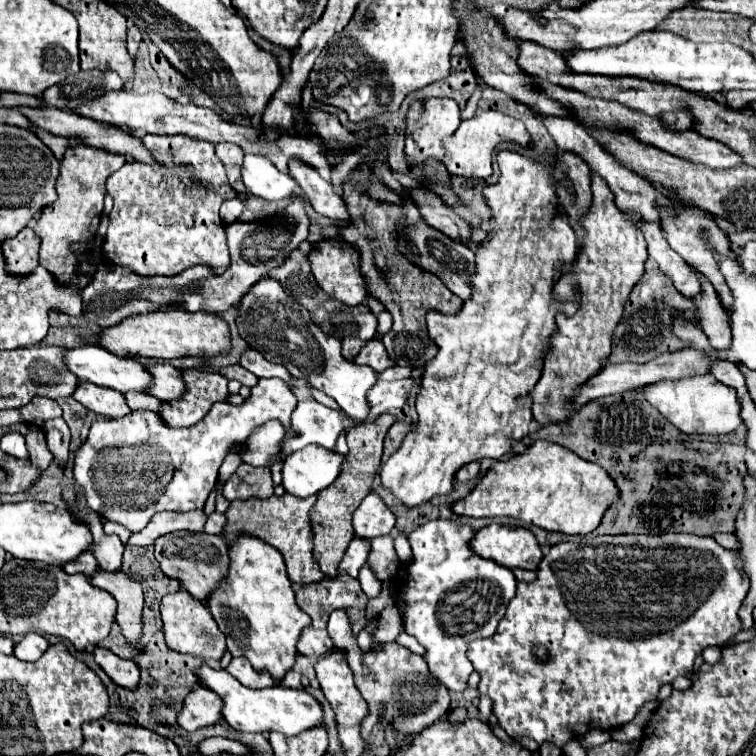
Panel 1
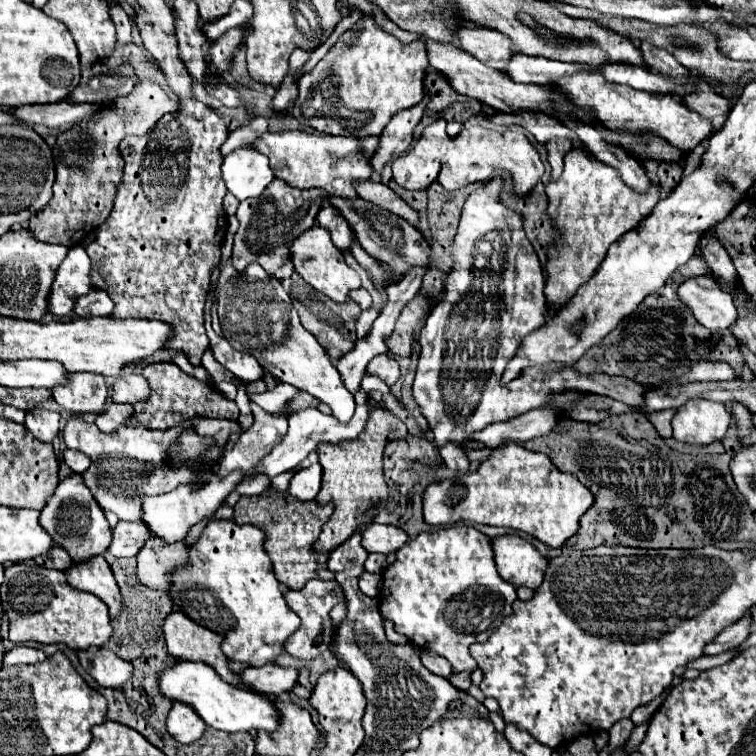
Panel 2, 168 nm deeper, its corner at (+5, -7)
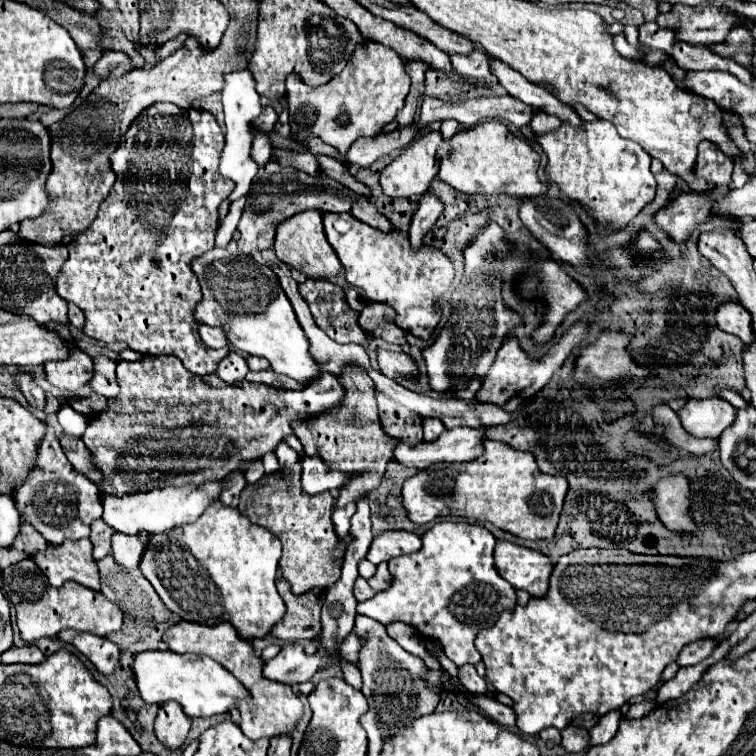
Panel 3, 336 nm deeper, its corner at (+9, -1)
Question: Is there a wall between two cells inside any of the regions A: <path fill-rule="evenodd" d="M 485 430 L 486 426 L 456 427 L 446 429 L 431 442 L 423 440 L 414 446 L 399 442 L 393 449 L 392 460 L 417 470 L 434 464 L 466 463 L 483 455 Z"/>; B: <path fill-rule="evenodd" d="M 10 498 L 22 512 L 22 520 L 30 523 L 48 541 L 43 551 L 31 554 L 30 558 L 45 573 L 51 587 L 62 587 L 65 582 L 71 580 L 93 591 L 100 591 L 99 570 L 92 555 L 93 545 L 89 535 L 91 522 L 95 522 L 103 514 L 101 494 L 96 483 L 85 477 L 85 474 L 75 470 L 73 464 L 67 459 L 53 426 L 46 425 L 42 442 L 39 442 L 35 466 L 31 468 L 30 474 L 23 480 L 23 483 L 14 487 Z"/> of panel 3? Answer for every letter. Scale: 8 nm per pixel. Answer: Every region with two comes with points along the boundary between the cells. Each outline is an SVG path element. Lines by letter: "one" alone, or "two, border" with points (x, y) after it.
A: one
B: two, border (88, 538), (66, 539), (57, 545), (47, 542)

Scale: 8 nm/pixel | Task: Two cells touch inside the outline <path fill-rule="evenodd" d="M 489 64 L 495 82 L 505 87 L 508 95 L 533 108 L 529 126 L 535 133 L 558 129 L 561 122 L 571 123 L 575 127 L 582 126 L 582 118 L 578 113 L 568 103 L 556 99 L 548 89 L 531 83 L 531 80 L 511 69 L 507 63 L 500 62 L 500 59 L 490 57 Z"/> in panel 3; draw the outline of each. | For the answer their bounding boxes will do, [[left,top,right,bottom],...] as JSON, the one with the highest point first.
[[489,57,582,127],[529,108,561,133]]

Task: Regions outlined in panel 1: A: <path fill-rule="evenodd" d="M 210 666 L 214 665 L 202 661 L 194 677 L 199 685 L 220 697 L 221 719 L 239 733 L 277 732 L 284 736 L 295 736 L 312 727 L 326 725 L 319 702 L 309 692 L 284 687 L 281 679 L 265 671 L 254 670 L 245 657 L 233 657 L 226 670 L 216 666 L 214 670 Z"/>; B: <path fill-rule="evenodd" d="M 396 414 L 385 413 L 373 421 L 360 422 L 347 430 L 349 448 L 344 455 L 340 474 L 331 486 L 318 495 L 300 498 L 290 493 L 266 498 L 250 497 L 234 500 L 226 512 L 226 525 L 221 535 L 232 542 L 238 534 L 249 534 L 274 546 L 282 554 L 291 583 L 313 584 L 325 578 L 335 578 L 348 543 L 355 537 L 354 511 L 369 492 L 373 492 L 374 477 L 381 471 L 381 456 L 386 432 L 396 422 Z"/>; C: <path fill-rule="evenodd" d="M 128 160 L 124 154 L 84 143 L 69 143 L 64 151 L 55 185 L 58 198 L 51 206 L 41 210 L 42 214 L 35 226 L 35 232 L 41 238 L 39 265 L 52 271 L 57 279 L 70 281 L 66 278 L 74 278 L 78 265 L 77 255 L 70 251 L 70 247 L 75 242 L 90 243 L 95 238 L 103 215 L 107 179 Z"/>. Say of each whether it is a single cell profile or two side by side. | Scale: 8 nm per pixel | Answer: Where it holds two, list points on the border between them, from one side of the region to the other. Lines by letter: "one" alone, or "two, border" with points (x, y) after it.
A: two, border (225, 670), (248, 687), (263, 688), (271, 685), (280, 685)
B: two, border (317, 495), (309, 511), (312, 554), (321, 571), (326, 576)
C: one

